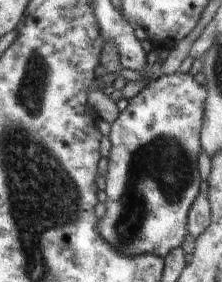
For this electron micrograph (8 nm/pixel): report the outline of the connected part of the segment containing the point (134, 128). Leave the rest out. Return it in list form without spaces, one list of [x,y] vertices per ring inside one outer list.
[[[184,72],[163,75],[146,85],[128,106],[119,112],[110,131],[110,155],[106,172],[106,214],[98,220],[100,238],[126,256],[152,254],[162,259],[168,252],[181,247],[187,235],[187,217],[190,206],[198,198],[202,179],[198,170],[201,152],[200,130],[204,122],[206,88],[193,76]]]

